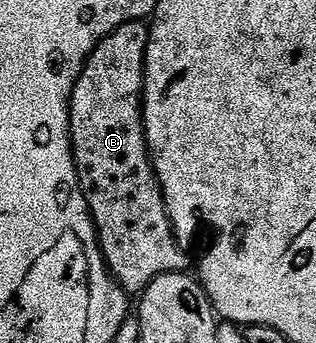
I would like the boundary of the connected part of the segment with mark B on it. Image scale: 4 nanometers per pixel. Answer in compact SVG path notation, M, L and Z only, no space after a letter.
M142 20L117 26L117 30L106 36L84 60L83 73L71 91L71 153L75 159L79 188L91 212L95 235L99 238L99 251L103 253L111 279L128 294L143 293L156 276L167 272L187 272L189 268L186 254L179 249L177 233L171 227L171 216L163 201L155 168L151 165L147 136L143 133L143 63L148 31L148 25Z

